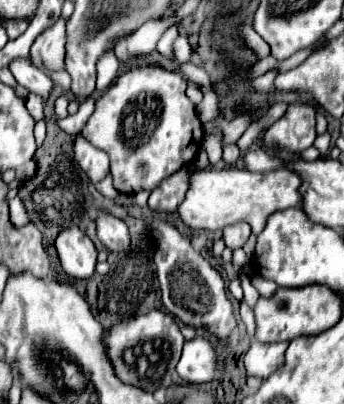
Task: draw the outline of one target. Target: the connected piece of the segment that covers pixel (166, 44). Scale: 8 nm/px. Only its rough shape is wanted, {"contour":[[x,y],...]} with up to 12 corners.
{"contour":[[176,26],[158,40],[156,50],[172,60],[172,44],[179,33]]}

